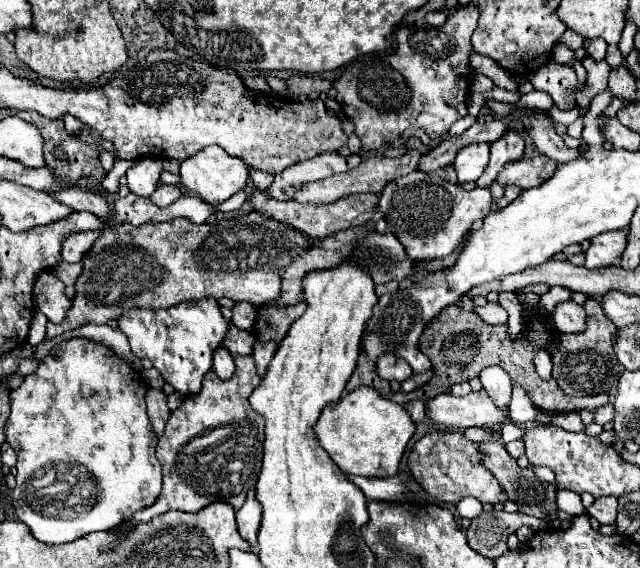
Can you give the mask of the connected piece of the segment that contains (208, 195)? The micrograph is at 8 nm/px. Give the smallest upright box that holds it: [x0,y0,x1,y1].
[181,146,249,206]

